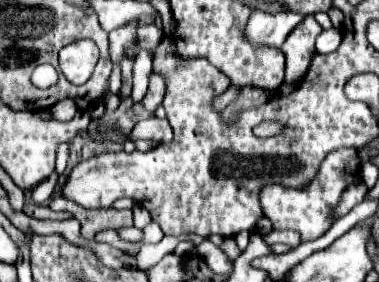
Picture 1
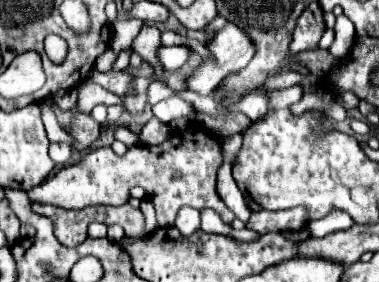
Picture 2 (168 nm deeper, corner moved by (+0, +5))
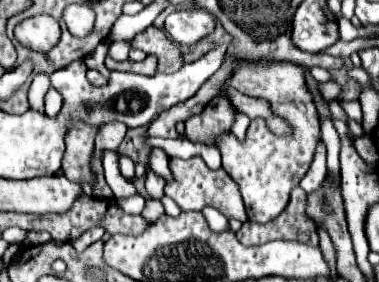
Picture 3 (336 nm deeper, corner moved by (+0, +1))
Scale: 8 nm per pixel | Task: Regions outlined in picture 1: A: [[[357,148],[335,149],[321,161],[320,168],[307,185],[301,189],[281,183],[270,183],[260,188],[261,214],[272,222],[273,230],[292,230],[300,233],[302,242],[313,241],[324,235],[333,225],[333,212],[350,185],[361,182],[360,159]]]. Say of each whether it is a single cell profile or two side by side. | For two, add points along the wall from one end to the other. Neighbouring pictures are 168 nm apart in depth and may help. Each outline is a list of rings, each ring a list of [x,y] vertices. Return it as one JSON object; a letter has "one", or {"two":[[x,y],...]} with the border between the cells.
{"A":"one"}

